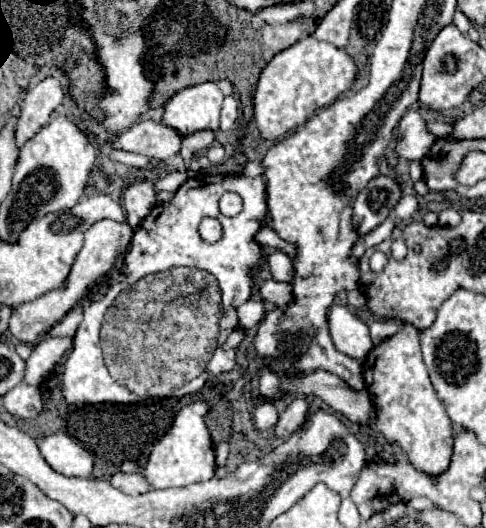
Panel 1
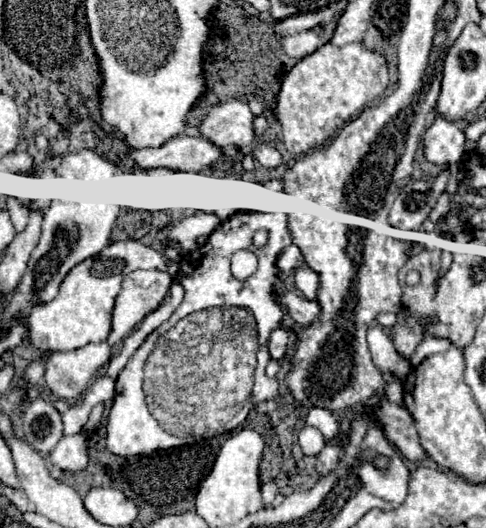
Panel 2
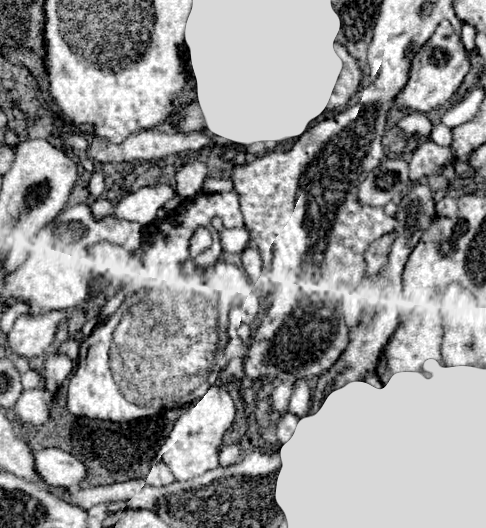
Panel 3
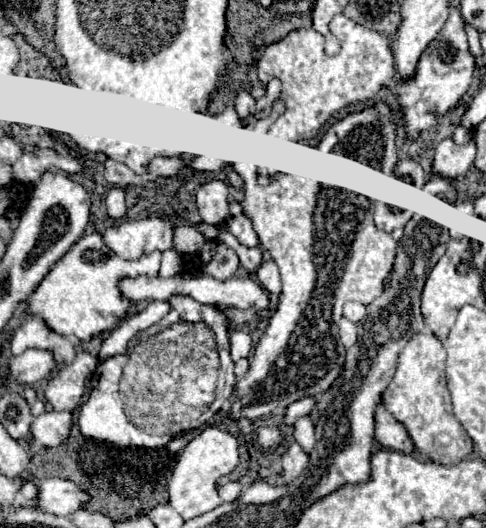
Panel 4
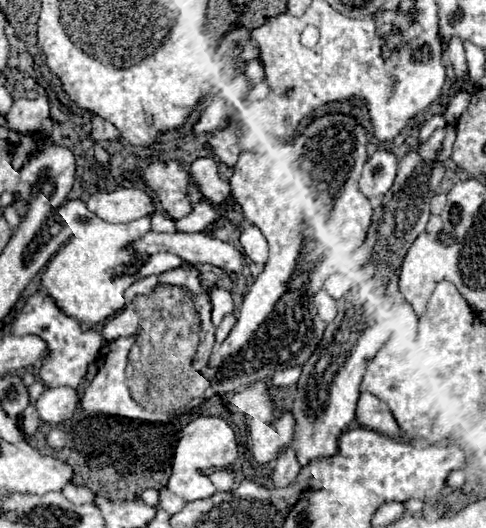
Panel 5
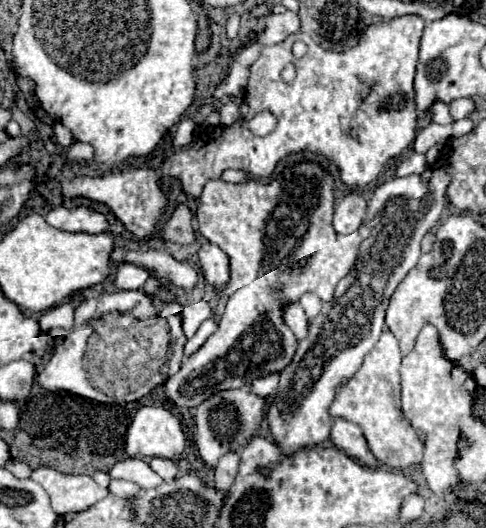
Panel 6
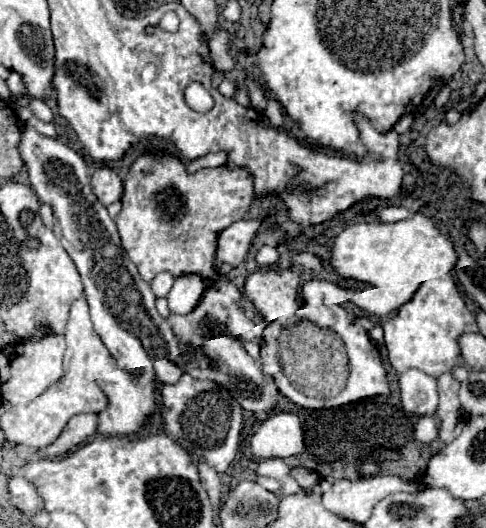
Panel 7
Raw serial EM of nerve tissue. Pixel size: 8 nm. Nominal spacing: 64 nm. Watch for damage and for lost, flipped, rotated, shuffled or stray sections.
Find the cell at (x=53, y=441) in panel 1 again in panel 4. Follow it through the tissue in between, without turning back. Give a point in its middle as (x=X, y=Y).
(x=59, y=498)

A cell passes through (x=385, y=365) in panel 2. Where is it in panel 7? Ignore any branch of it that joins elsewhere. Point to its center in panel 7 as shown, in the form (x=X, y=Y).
(x=186, y=293)

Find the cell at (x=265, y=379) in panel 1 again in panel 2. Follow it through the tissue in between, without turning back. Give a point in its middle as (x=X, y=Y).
(x=328, y=426)

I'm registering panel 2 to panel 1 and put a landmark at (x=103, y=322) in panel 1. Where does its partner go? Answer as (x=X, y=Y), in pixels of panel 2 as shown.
(x=142, y=365)

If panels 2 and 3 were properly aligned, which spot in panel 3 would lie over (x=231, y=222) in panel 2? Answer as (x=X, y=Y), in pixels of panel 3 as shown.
(x=190, y=192)

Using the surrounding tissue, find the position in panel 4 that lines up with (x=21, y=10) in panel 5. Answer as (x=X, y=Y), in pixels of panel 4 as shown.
(x=36, y=15)

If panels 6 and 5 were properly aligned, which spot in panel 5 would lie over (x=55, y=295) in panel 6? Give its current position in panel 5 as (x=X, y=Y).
(x=118, y=306)

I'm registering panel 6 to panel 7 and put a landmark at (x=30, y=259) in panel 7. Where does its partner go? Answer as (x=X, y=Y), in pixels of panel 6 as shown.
(x=442, y=287)

